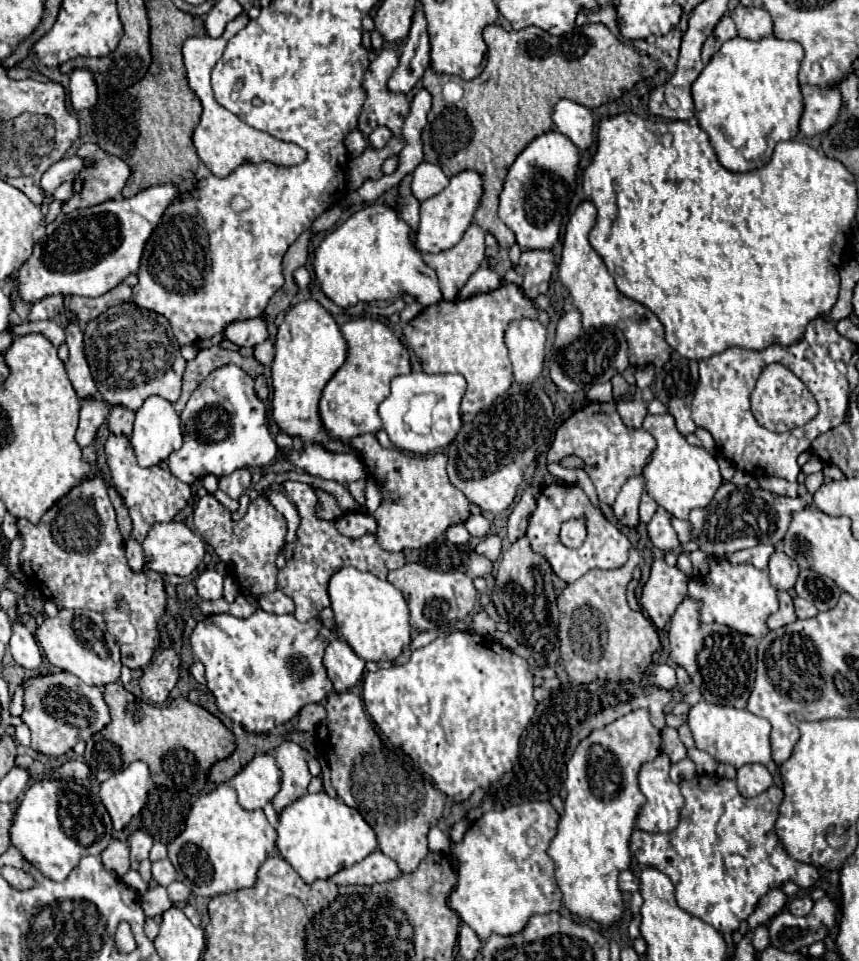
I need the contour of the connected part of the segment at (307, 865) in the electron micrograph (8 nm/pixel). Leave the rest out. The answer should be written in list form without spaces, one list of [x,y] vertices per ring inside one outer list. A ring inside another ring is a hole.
[[[324,791],[316,795],[306,793],[282,809],[276,831],[276,847],[280,855],[292,865],[304,883],[330,879],[340,869],[362,861],[378,847],[376,835],[372,827],[362,819],[362,815],[356,809],[348,807],[344,801],[328,797]]]

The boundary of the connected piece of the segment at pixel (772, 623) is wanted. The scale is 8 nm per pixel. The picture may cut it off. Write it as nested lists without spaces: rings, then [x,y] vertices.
[[[786,591],[778,593],[778,601],[780,601],[780,609],[768,617],[766,625],[768,629],[780,629],[784,625],[790,625],[796,621],[796,613],[794,613],[794,605],[792,605],[792,597]]]

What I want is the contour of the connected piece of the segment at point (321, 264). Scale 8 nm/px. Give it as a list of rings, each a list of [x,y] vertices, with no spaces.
[[[384,205],[360,209],[334,229],[334,233],[328,233],[314,255],[312,269],[322,293],[340,307],[350,307],[358,301],[392,299],[398,293],[408,293],[422,305],[442,301],[438,277],[422,261],[422,253],[414,249],[410,237],[410,225],[394,209]]]

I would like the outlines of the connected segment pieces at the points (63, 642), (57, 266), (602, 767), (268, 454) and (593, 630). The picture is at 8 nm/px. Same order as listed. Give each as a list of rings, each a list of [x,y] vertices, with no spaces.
[[[60,609],[56,617],[44,617],[44,623],[36,627],[36,641],[44,651],[44,657],[58,669],[76,675],[86,685],[104,687],[120,677],[120,649],[106,631],[106,623],[100,613],[86,609]]]
[[[154,185],[146,191],[140,191],[138,195],[130,199],[112,199],[102,205],[78,209],[68,215],[58,215],[52,223],[46,225],[46,237],[34,245],[34,253],[30,259],[18,269],[16,281],[18,281],[18,295],[26,303],[36,303],[48,295],[82,295],[82,297],[100,297],[102,293],[114,289],[114,285],[122,283],[126,275],[136,273],[144,245],[150,237],[150,233],[160,223],[162,213],[166,207],[182,193],[184,189],[178,185]]]
[[[636,709],[602,729],[590,733],[584,741],[578,743],[572,759],[568,761],[568,777],[564,781],[566,787],[566,801],[564,813],[558,823],[558,835],[552,839],[548,847],[548,855],[554,859],[556,865],[556,881],[564,895],[564,905],[570,913],[576,913],[582,919],[592,919],[600,925],[614,925],[622,911],[624,899],[618,889],[618,873],[630,867],[630,847],[628,839],[636,823],[636,815],[644,805],[644,795],[638,787],[638,771],[642,763],[654,761],[660,753],[660,731],[650,723],[650,715],[646,709]]]
[[[238,365],[214,369],[190,395],[180,413],[180,423],[184,445],[170,453],[168,467],[186,483],[194,483],[206,475],[224,477],[236,469],[270,465],[280,451],[266,425],[266,407],[254,393],[254,379]]]
[[[632,547],[626,565],[612,571],[594,569],[578,581],[568,583],[558,595],[560,659],[564,661],[570,681],[634,681],[642,679],[642,671],[650,667],[652,653],[660,649],[658,633],[642,611],[632,611],[626,601],[626,585],[630,583],[632,571],[640,559],[640,551]]]

